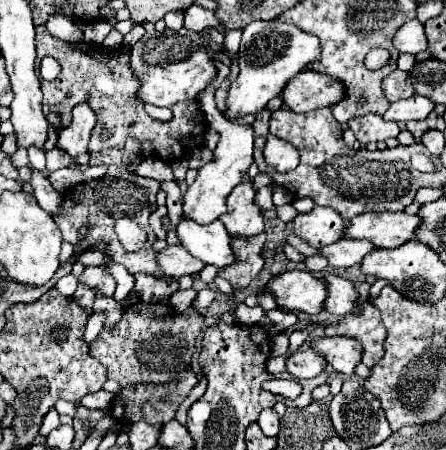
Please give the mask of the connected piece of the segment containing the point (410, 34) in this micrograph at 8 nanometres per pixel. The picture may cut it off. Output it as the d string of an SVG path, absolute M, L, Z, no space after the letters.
M413 18L409 22L405 22L393 36L393 46L399 52L409 52L409 54L417 54L421 50L427 48L427 38L423 32L423 24Z

